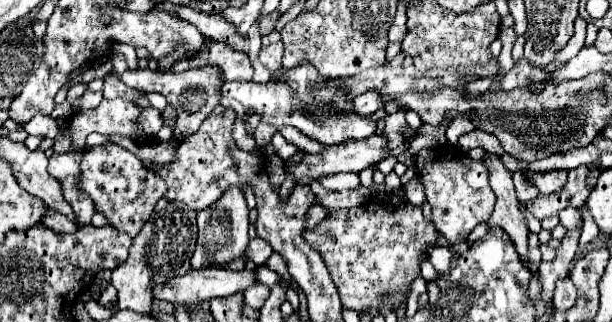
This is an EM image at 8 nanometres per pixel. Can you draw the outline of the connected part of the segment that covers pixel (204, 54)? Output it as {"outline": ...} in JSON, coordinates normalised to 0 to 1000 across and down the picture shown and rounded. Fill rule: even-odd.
{"outline":[[[348,124],[345,149],[328,155],[322,168],[322,180],[289,193],[278,224],[296,227],[319,211],[319,205],[332,205],[338,193],[361,205],[361,217],[368,224],[368,248],[374,248],[374,255],[377,248],[404,248],[404,255],[413,248],[413,211],[410,211],[407,174],[374,149],[371,137],[364,137],[358,124]]]}

